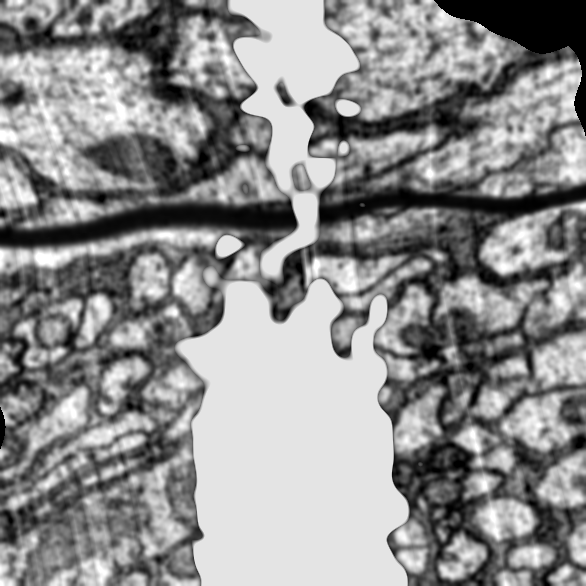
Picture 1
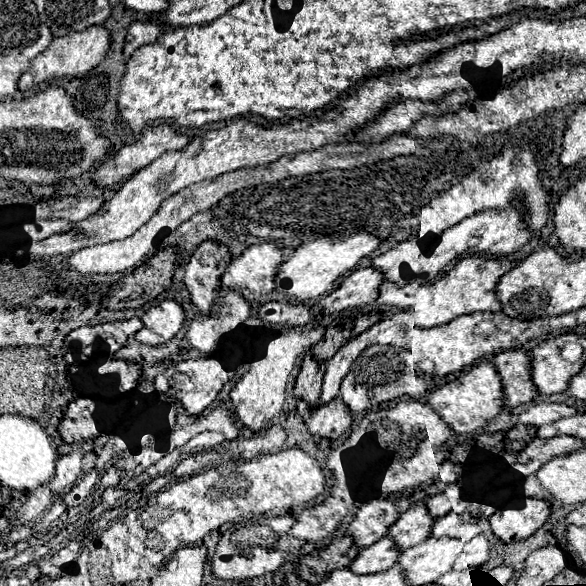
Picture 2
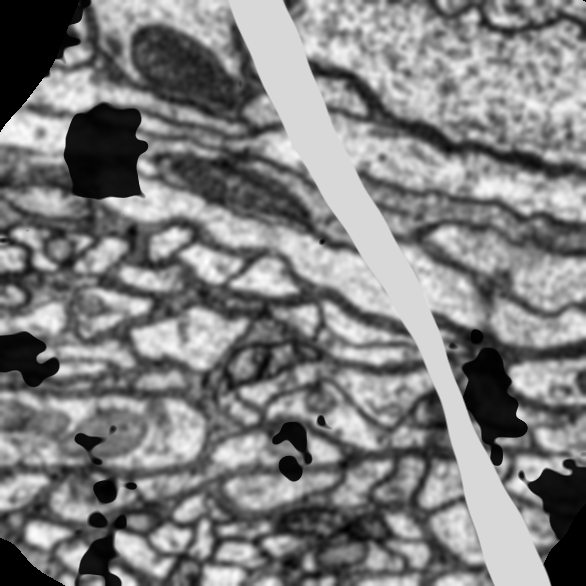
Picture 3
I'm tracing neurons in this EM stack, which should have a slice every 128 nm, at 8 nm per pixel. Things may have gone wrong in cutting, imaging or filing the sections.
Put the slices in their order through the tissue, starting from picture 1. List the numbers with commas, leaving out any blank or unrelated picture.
1, 3, 2

